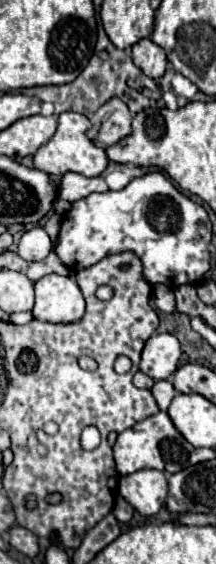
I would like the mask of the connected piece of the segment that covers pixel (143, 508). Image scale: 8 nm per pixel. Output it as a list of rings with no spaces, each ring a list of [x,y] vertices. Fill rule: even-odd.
[[[138,470],[120,478],[118,494],[130,502],[138,514],[154,516],[166,502],[168,482],[160,470]]]

